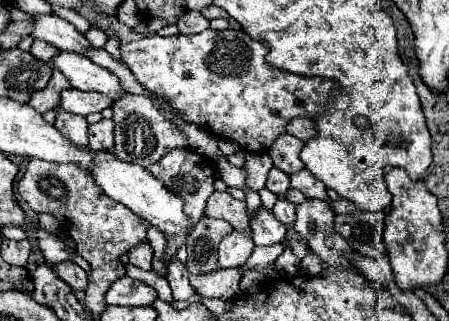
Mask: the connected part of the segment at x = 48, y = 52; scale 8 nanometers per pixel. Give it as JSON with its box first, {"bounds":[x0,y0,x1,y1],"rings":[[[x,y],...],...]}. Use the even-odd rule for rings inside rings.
{"bounds":[30,40,58,64],"rings":[[[34,40],[34,44],[32,44],[32,50],[30,50],[30,52],[32,52],[38,60],[48,62],[48,64],[50,64],[50,60],[58,54],[56,46],[52,46],[52,44],[44,42],[44,40]]]}

